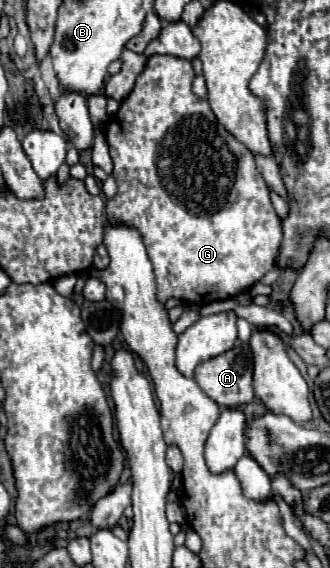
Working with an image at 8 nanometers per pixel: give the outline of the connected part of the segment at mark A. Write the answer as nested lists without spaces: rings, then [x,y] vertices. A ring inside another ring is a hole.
[[[248,343],[236,345],[230,351],[204,361],[196,367],[194,373],[196,383],[200,385],[200,389],[218,405],[224,407],[238,407],[238,405],[246,405],[254,399],[254,389],[252,389],[252,351],[248,347]]]

